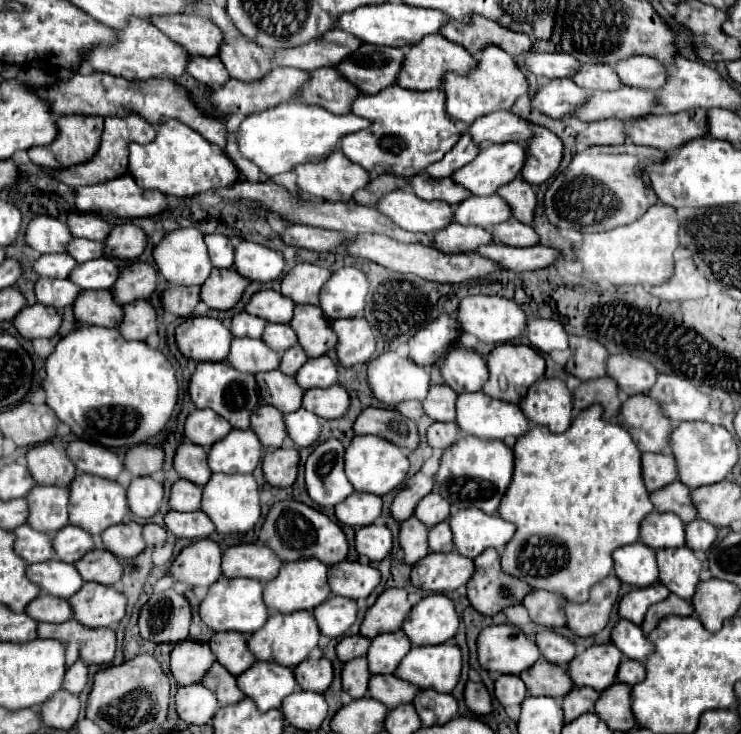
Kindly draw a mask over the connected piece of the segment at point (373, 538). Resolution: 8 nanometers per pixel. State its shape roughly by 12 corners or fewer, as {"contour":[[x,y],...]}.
{"contour":[[383,523],[355,531],[355,551],[381,561],[393,547]]}

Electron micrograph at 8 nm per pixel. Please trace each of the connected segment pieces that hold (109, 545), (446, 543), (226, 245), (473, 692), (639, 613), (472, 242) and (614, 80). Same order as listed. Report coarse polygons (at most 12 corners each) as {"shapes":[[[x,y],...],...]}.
{"shapes":[[[119,523],[103,533],[103,547],[119,559],[145,549],[141,525]],[[447,523],[429,529],[429,549],[453,551],[453,535]],[[205,235],[215,267],[233,265],[233,245],[225,235]],[[469,679],[463,701],[475,715],[491,713],[483,683]],[[661,583],[621,597],[619,617],[641,625],[645,611],[663,601]],[[451,223],[435,233],[443,253],[473,253],[493,243],[481,227]],[[585,65],[573,81],[589,91],[613,91],[621,79],[609,65]]]}

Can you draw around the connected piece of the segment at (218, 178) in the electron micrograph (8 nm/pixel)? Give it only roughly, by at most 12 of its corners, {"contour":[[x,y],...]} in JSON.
{"contour":[[179,121],[129,145],[129,173],[181,199],[229,187],[237,167]]}

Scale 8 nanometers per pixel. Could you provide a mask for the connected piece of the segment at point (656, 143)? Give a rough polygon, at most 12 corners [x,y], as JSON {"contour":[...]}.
{"contour":[[707,111],[649,115],[627,123],[637,145],[669,153],[709,137]]}

